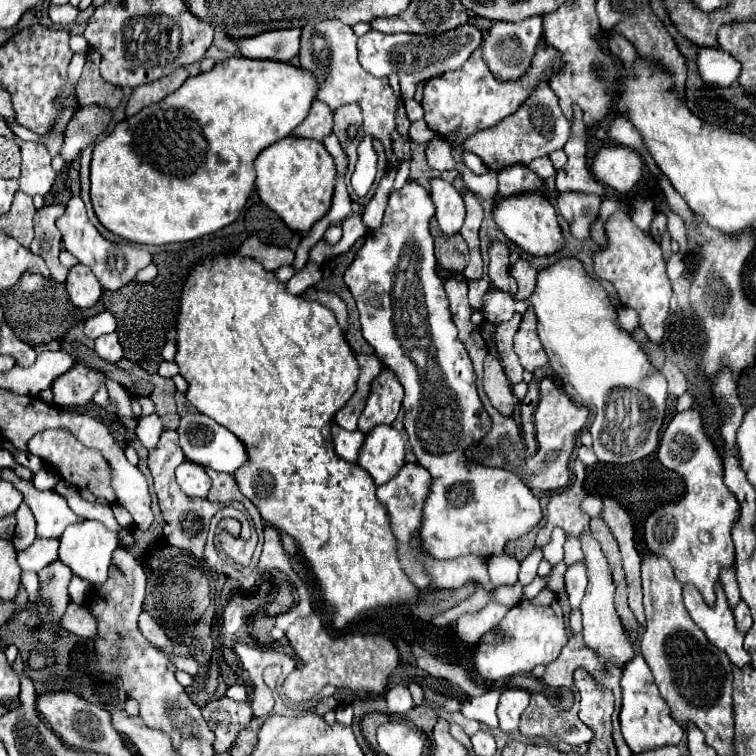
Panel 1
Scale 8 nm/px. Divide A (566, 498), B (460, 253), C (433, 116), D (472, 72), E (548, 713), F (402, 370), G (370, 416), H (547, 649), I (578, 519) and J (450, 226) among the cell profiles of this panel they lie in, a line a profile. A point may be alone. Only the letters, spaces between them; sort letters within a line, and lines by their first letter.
A I
B
C D
E
F
G
H
J

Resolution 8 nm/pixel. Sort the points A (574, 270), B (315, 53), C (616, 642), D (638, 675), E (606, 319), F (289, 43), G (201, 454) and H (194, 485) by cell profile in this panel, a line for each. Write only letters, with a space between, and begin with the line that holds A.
A E
B
C
D
F
G
H

